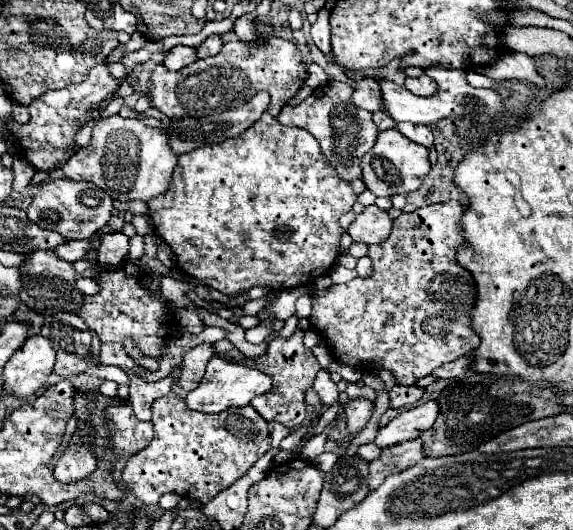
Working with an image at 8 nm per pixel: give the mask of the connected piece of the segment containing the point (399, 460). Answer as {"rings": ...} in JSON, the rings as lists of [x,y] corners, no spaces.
{"rings":[[[420,440],[384,448],[382,454],[370,462],[370,484],[372,484],[370,490],[378,488],[390,474],[398,474],[398,472],[414,466],[422,458],[424,458],[424,448],[422,448]]]}

